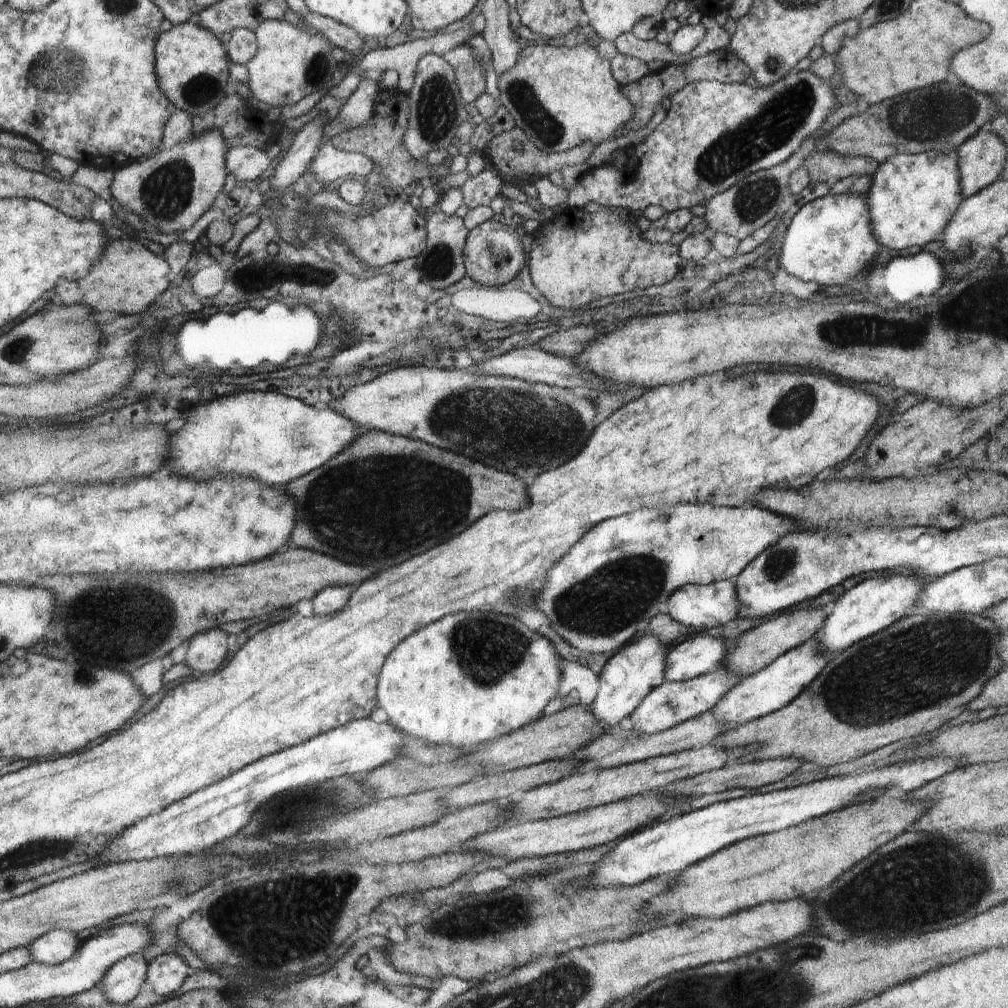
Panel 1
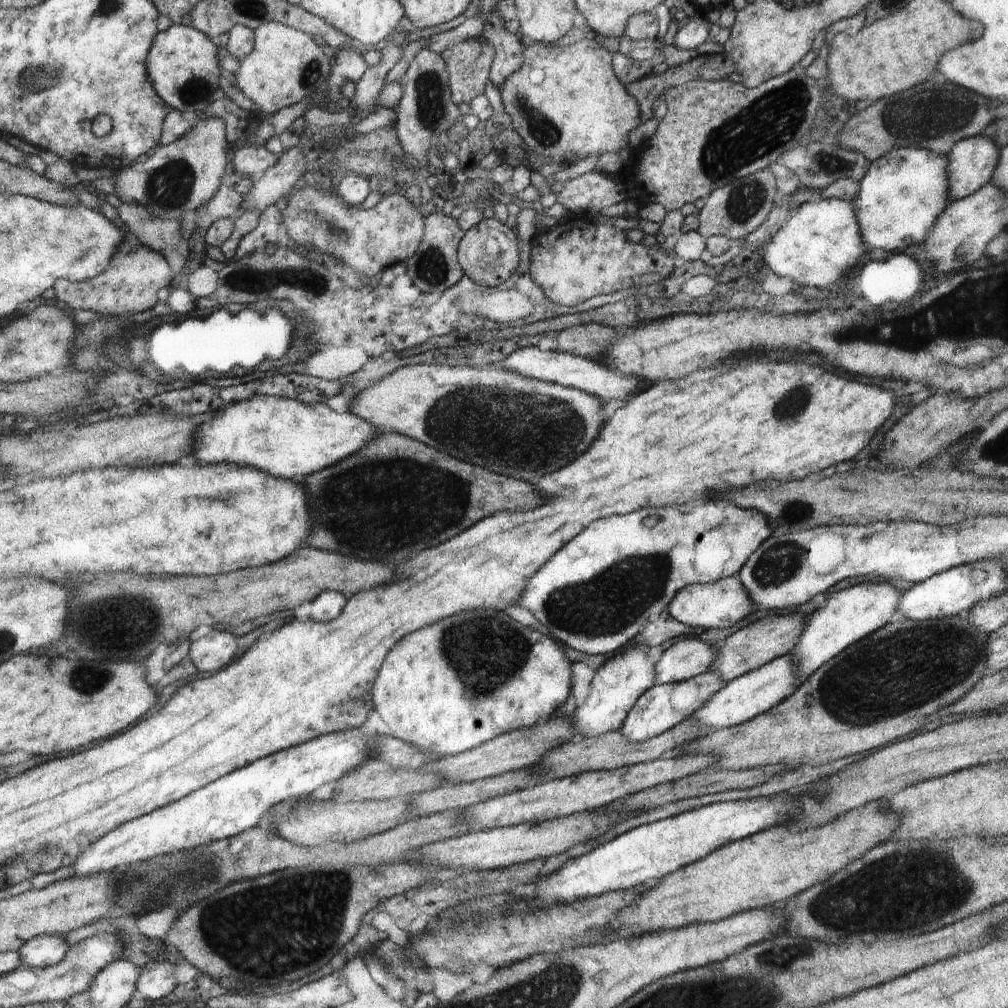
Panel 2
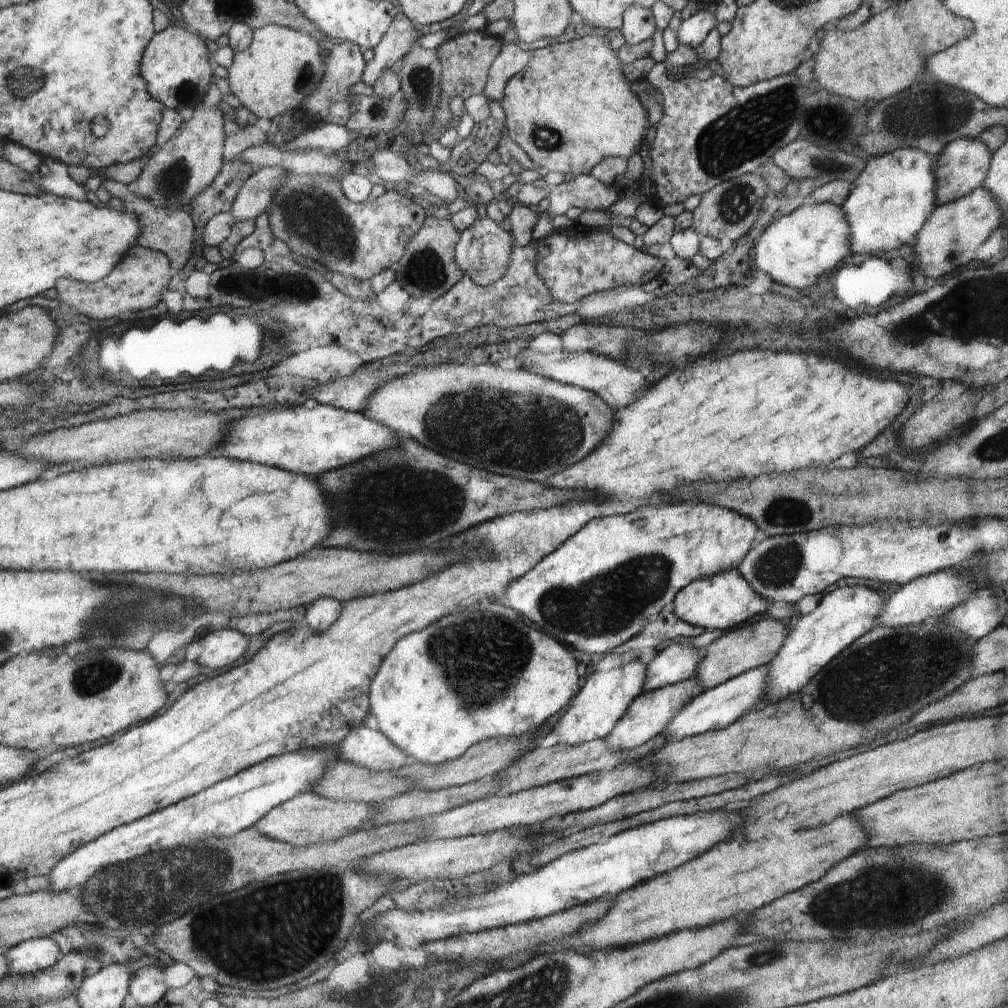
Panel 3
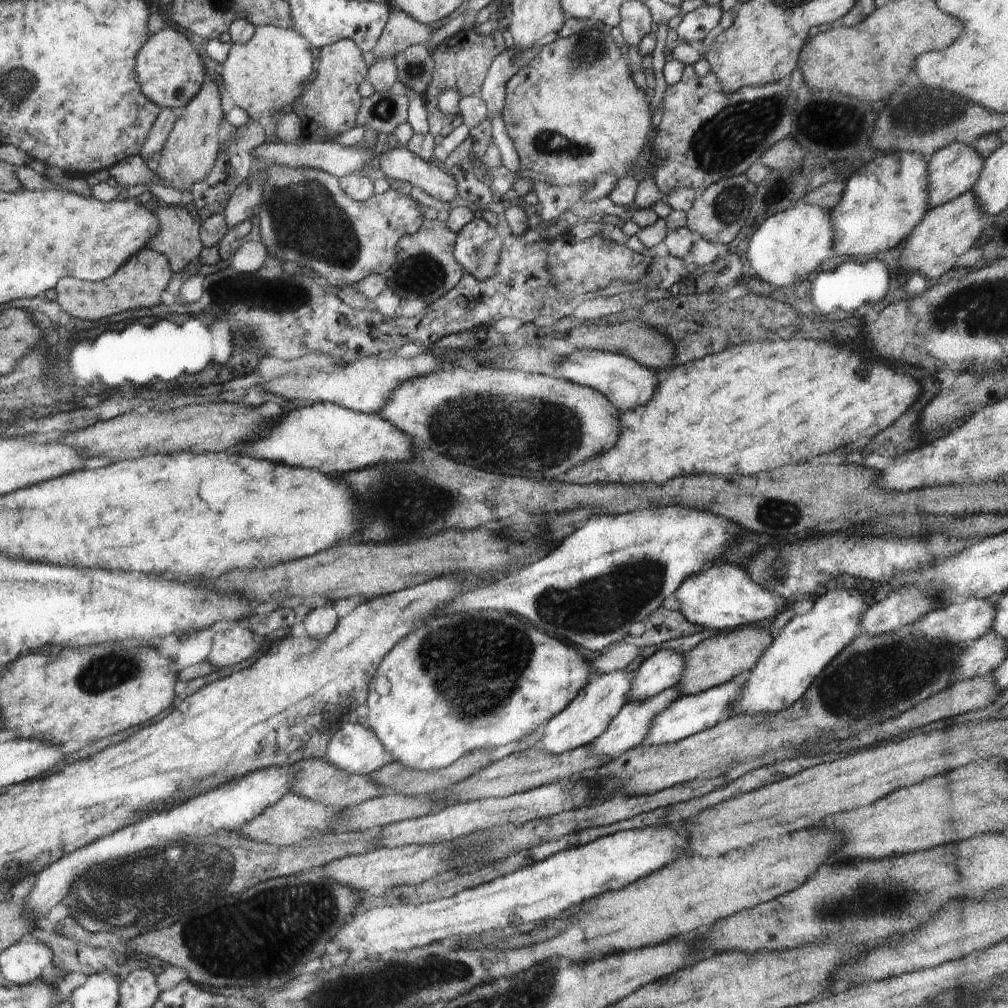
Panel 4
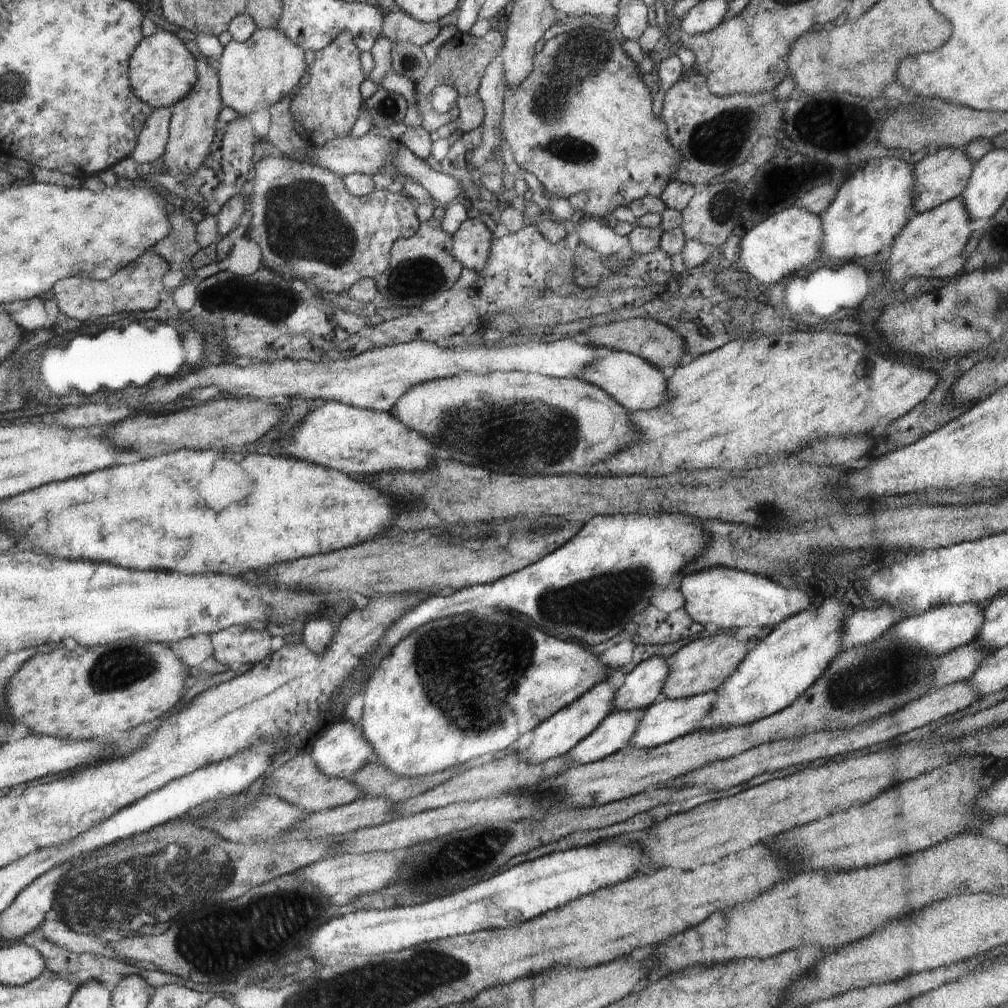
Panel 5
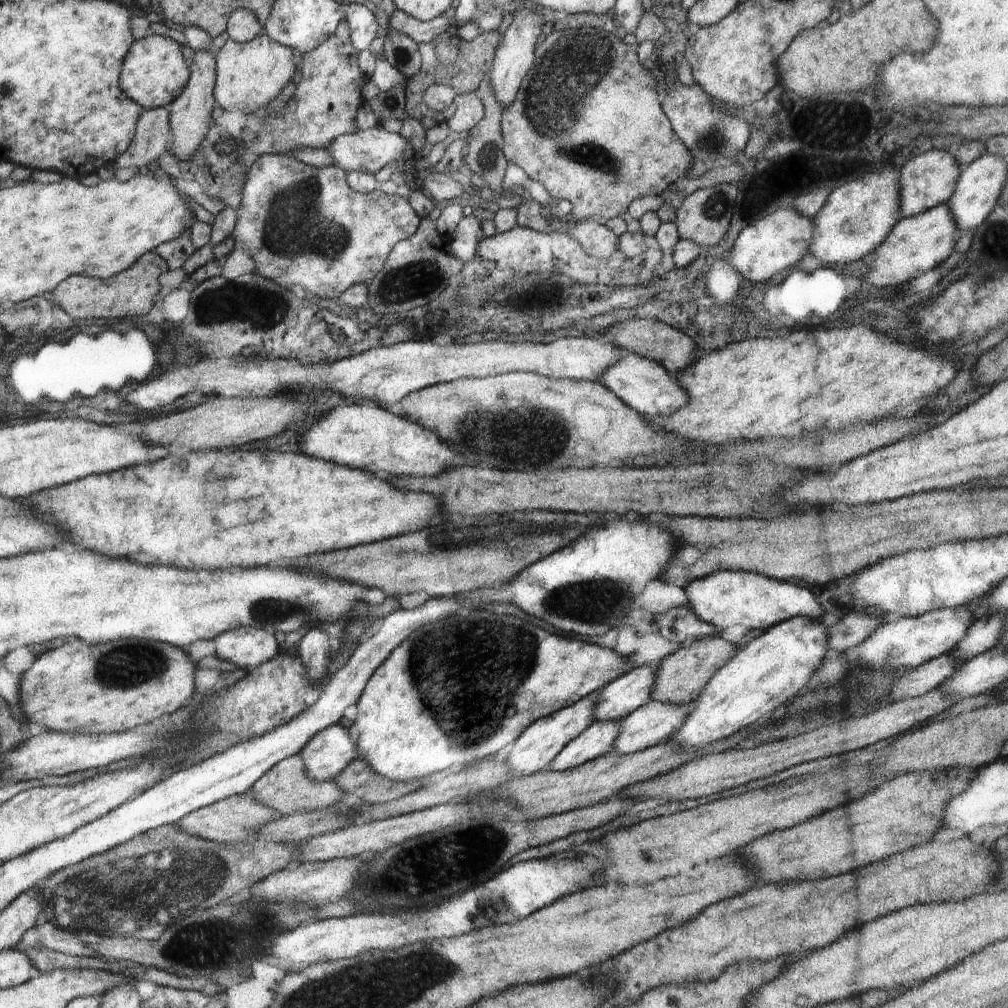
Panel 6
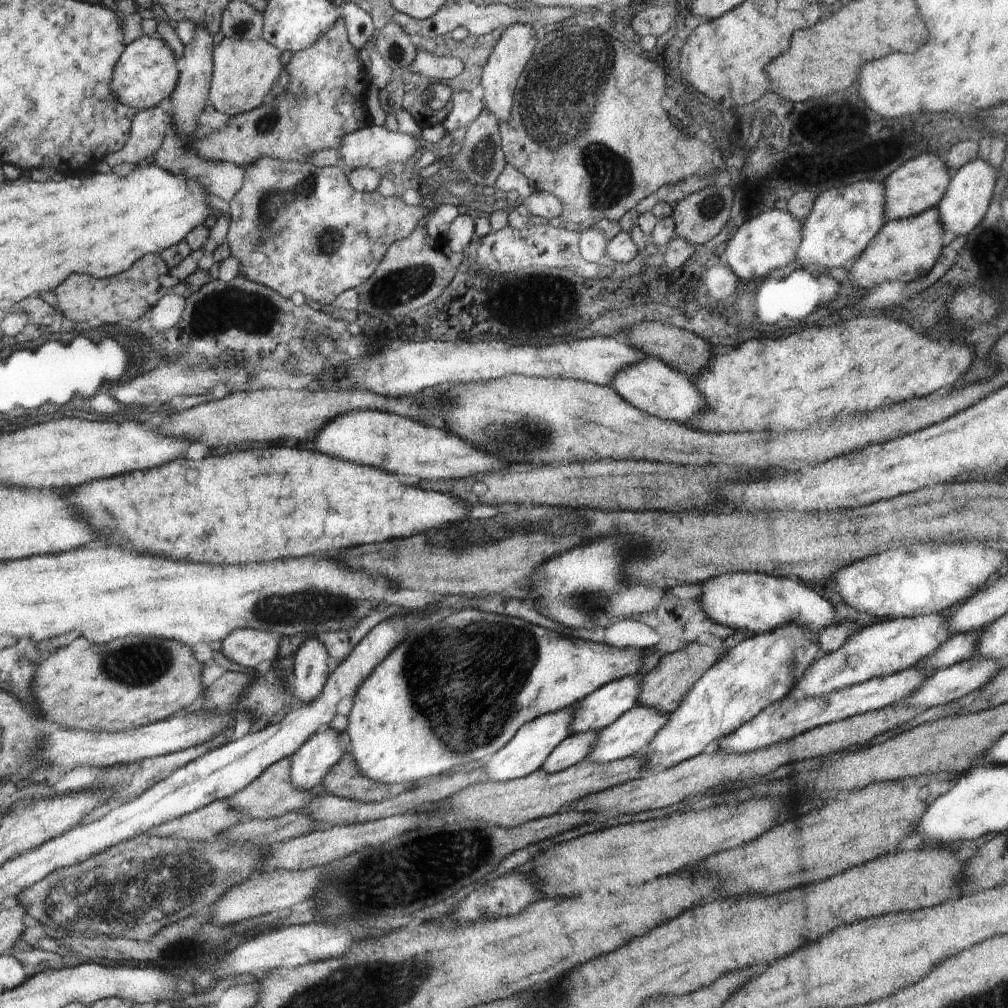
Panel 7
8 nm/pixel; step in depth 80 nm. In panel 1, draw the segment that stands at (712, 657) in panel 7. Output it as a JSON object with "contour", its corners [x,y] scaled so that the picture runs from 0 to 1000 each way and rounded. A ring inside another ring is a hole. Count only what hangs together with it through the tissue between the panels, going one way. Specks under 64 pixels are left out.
{"contour":[[[804,602],[792,603],[786,607],[778,607],[764,615],[758,615],[754,621],[746,623],[730,633],[729,643],[723,648],[720,660],[734,673],[748,670],[749,667],[756,666],[757,663],[768,658],[773,651],[793,642],[801,635],[808,634],[816,625],[820,611],[821,603]]]}

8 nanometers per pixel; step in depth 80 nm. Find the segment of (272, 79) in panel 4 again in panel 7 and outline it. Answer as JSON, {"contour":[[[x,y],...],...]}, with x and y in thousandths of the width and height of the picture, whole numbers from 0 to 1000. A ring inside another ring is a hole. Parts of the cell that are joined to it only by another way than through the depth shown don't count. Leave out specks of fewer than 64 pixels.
{"contour":[[[223,37],[213,48],[213,75],[207,94],[212,107],[216,111],[235,114],[258,106],[284,71],[284,65],[278,61],[280,53],[260,37],[251,41]]]}

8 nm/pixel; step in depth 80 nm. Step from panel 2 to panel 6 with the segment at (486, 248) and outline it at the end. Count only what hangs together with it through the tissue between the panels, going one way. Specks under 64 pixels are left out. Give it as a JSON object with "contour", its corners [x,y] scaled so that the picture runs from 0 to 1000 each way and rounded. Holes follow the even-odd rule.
{"contour":[[[470,214],[458,215],[444,238],[447,249],[456,258],[461,262],[468,260],[473,255],[474,243],[478,238],[477,219]]]}

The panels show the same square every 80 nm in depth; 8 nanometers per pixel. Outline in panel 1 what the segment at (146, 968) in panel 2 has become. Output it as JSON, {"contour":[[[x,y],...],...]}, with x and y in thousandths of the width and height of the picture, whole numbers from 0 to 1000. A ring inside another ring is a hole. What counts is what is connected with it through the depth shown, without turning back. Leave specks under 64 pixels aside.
{"contour":[[[171,944],[157,946],[146,957],[146,973],[158,987],[163,988],[169,988],[179,980],[188,964],[188,956]]]}

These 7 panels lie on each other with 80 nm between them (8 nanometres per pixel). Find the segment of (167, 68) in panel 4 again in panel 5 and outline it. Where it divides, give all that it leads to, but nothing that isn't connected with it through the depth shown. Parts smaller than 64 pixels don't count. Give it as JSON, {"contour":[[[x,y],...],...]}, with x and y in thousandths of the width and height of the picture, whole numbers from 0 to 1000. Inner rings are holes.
{"contour":[[[165,31],[154,32],[139,44],[139,52],[135,52],[135,60],[131,60],[131,83],[135,83],[135,91],[147,99],[151,107],[158,105],[174,105],[179,102],[194,83],[194,60],[183,46],[183,42],[175,33]]]}

